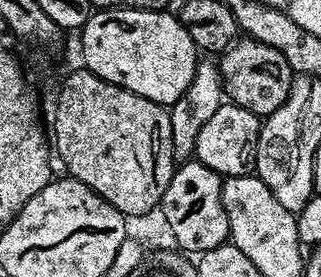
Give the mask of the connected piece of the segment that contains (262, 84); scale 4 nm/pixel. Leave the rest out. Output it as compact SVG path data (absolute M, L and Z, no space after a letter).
M247 36L237 38L230 49L219 55L218 65L220 79L224 81L224 93L227 101L231 105L241 106L261 116L273 114L284 103L292 87L294 71L290 68L290 64L286 64L286 56L282 56L282 52L278 52L278 48L270 48L270 44L262 44Z

